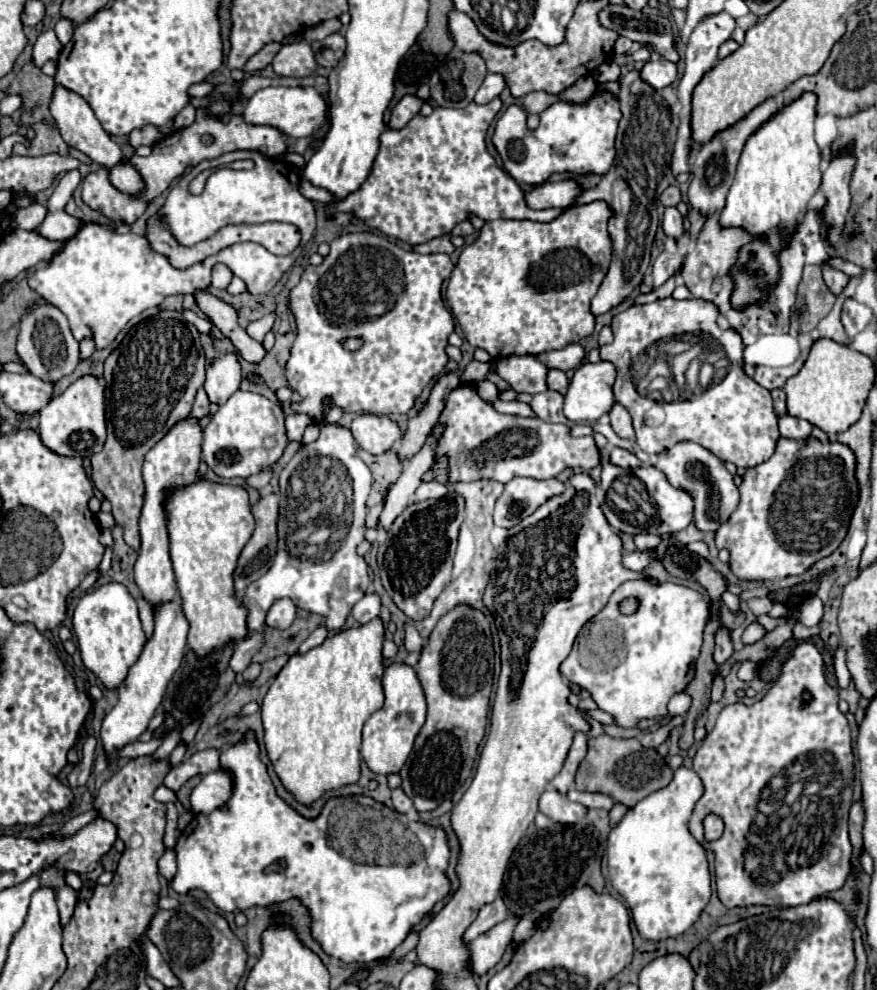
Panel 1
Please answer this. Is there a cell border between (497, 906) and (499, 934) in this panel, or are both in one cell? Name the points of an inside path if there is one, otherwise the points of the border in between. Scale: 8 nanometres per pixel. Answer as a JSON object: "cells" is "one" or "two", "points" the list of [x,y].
{"cells":"two","points":[[469,944],[475,941],[476,937],[479,937],[482,933],[487,933],[494,925],[505,921],[509,916]]}

